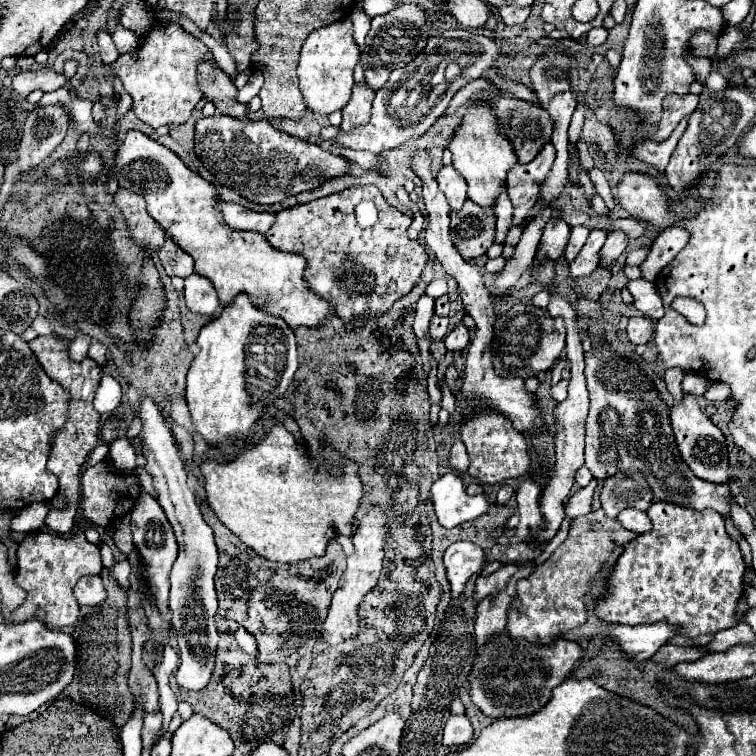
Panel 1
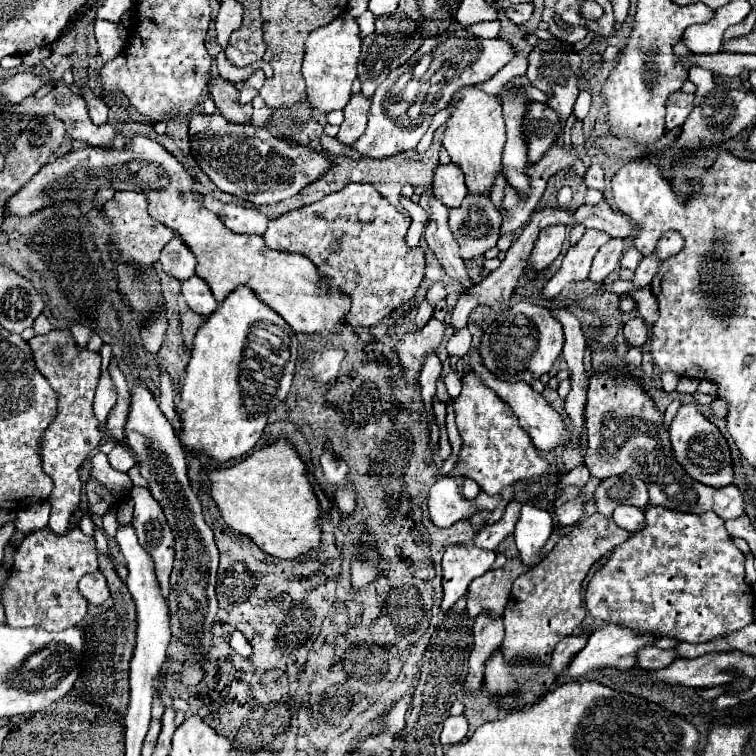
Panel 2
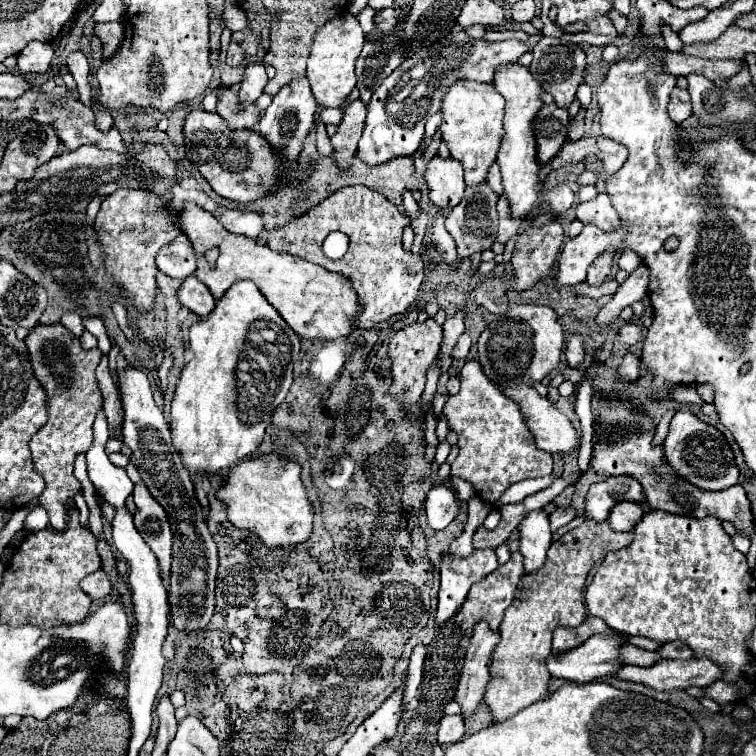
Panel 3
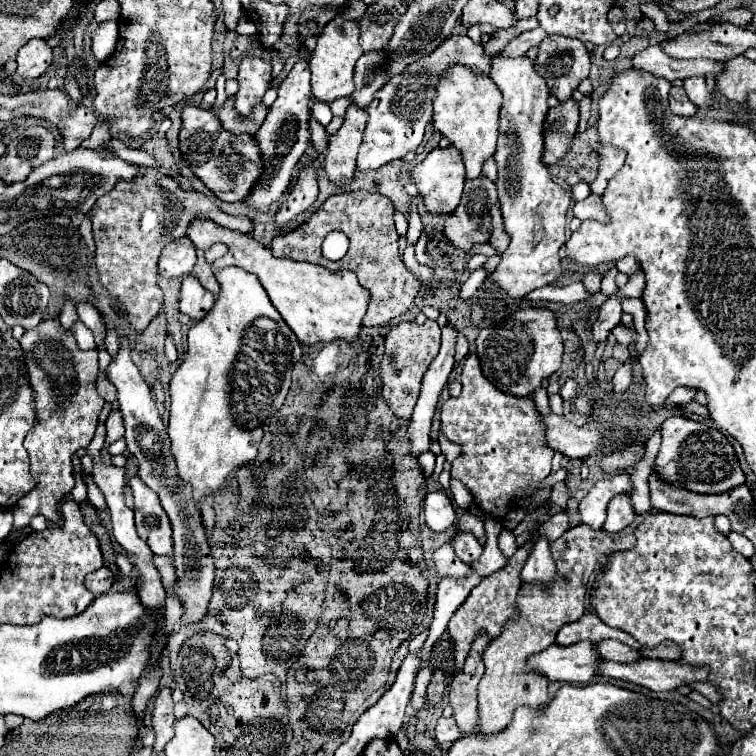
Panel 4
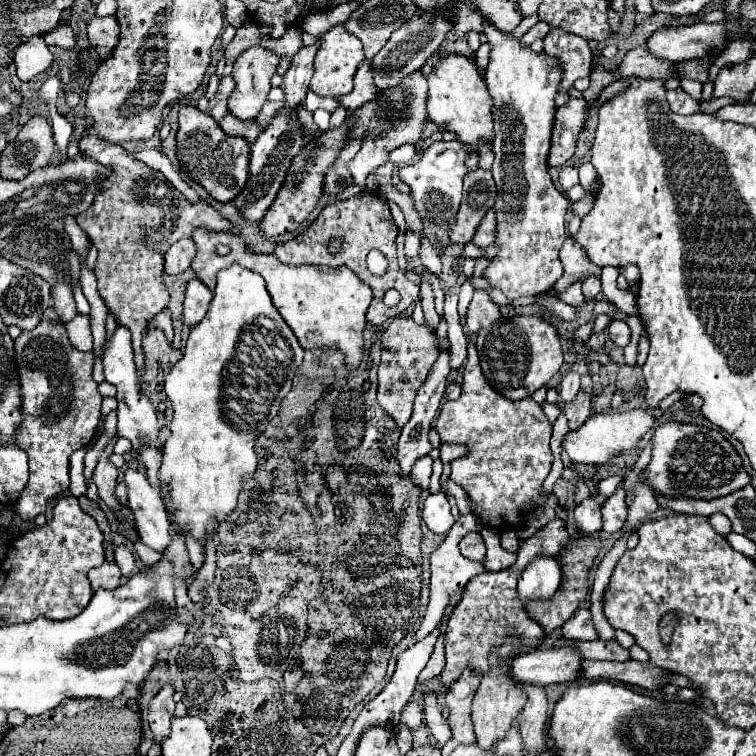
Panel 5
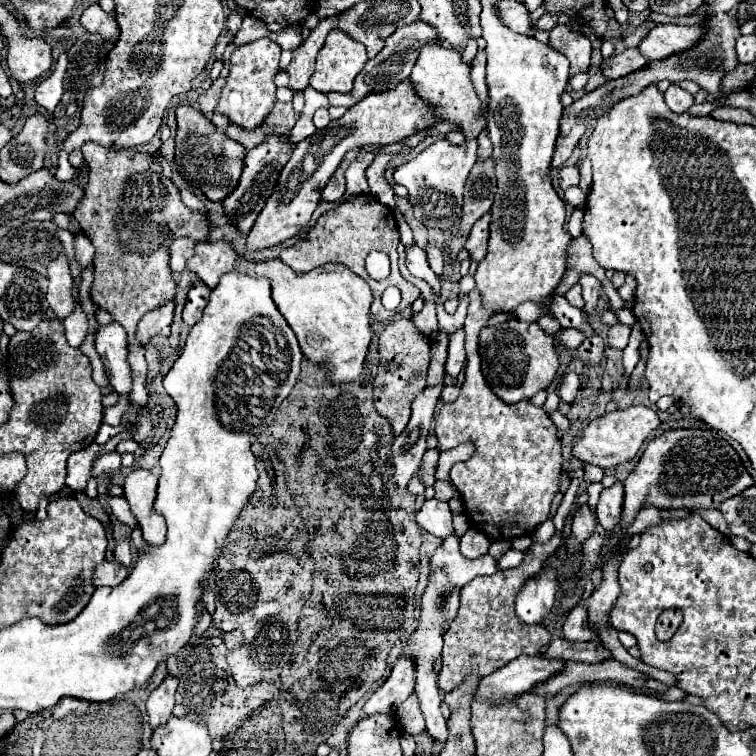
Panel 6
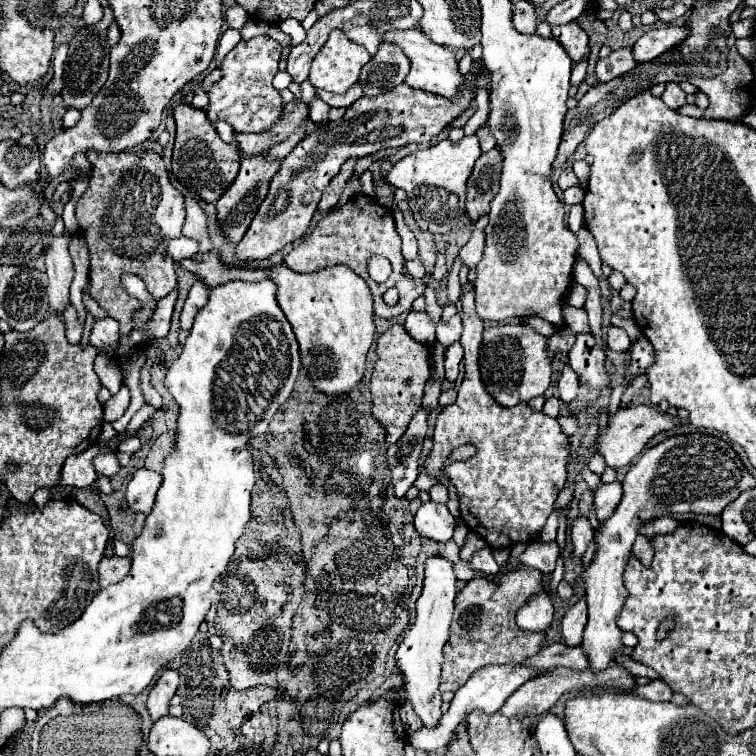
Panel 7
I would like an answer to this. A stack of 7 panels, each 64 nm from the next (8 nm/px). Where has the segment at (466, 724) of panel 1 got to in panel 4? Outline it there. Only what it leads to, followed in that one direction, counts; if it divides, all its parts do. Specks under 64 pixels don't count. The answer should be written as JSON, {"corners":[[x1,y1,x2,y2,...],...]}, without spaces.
{"corners":[[438,718,434,728,434,738,438,744,450,744,460,738,460,732,456,728,454,718]]}

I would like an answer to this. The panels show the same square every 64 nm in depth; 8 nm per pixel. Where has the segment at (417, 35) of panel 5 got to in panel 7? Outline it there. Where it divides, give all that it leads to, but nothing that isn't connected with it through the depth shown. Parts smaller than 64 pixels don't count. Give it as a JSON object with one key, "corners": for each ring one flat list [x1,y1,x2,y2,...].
{"corners":[[382,42,370,62,364,64,358,82,366,96,378,96,404,82,408,68,410,60,402,54,402,50,390,42]]}

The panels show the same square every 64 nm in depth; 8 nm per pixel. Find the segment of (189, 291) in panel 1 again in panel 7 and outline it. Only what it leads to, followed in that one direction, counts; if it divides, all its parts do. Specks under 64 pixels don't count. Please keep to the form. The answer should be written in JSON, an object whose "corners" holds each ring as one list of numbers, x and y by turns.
{"corners":[[196,282,190,288,190,294,188,294,188,298,184,302,184,308,182,308,182,316,180,316,182,330,190,330,192,328,194,316,206,304,206,300,208,300,208,288,202,282]]}

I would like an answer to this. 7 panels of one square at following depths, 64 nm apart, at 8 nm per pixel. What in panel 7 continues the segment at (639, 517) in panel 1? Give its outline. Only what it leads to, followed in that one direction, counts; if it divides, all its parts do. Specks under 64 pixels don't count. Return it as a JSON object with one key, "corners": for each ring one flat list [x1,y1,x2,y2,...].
{"corners":[[618,480,610,482,610,484,602,484,600,488,596,488,592,492,592,502,594,502,594,510,596,510,598,520,612,516,614,508,620,502,620,496,622,496,622,484]]}

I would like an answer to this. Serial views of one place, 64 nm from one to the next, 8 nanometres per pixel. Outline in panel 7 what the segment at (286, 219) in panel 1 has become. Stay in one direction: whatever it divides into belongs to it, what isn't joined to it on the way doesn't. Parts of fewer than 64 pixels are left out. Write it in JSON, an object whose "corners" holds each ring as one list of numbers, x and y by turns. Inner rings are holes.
{"corners":[[354,196,350,198,342,208,328,212,316,226,316,230,298,246,294,248,290,254,284,256,284,262,288,268,292,268,294,272,306,274,306,272,316,272,328,266,336,266,336,264,344,264,348,266,352,272,356,272,360,278,364,278,372,290,372,298,374,298,374,314,378,318,396,318,404,312,412,310,412,302,424,294,426,286,420,280,410,278,408,274,404,274,402,270,402,252,400,252,400,236,396,232,396,224,392,218,392,210,378,204,376,198,368,198,368,196],[370,256,386,256,392,264,392,274,386,282,378,284,370,278,368,274,368,260],[388,288,396,288,400,298,394,306,388,306,384,302,384,292]]}

